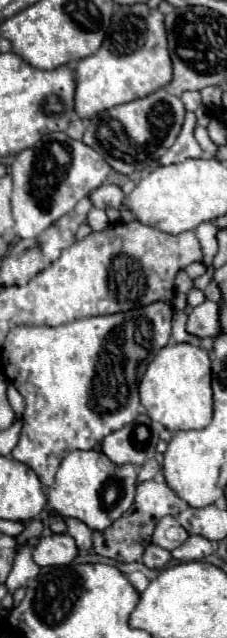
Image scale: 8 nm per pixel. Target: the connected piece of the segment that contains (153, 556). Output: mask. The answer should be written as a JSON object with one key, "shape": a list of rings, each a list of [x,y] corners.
{"shape":[[[149,544],[149,546],[145,548],[145,552],[143,552],[143,564],[145,564],[147,568],[157,568],[157,570],[161,570],[161,568],[169,562],[169,558],[171,558],[171,554],[169,554],[165,548],[159,548],[159,546],[155,546],[155,544]]]}

